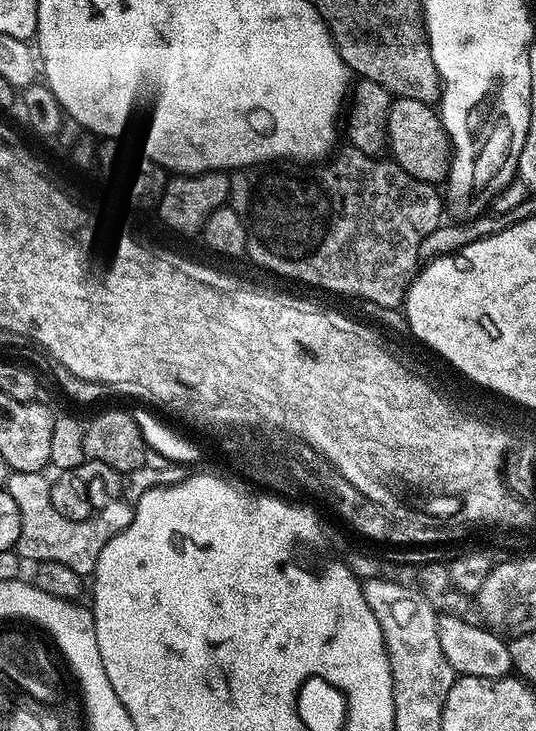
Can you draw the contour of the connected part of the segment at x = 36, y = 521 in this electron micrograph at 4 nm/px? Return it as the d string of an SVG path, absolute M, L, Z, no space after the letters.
M9 471L6 491L14 498L14 506L18 506L20 515L20 533L15 546L15 553L21 561L45 564L46 562L62 562L62 566L70 566L80 576L91 577L96 571L98 554L102 554L102 546L114 538L114 534L124 532L132 521L133 505L120 498L112 498L104 509L93 511L84 520L71 520L58 510L54 510L52 501L52 480L44 472Z

